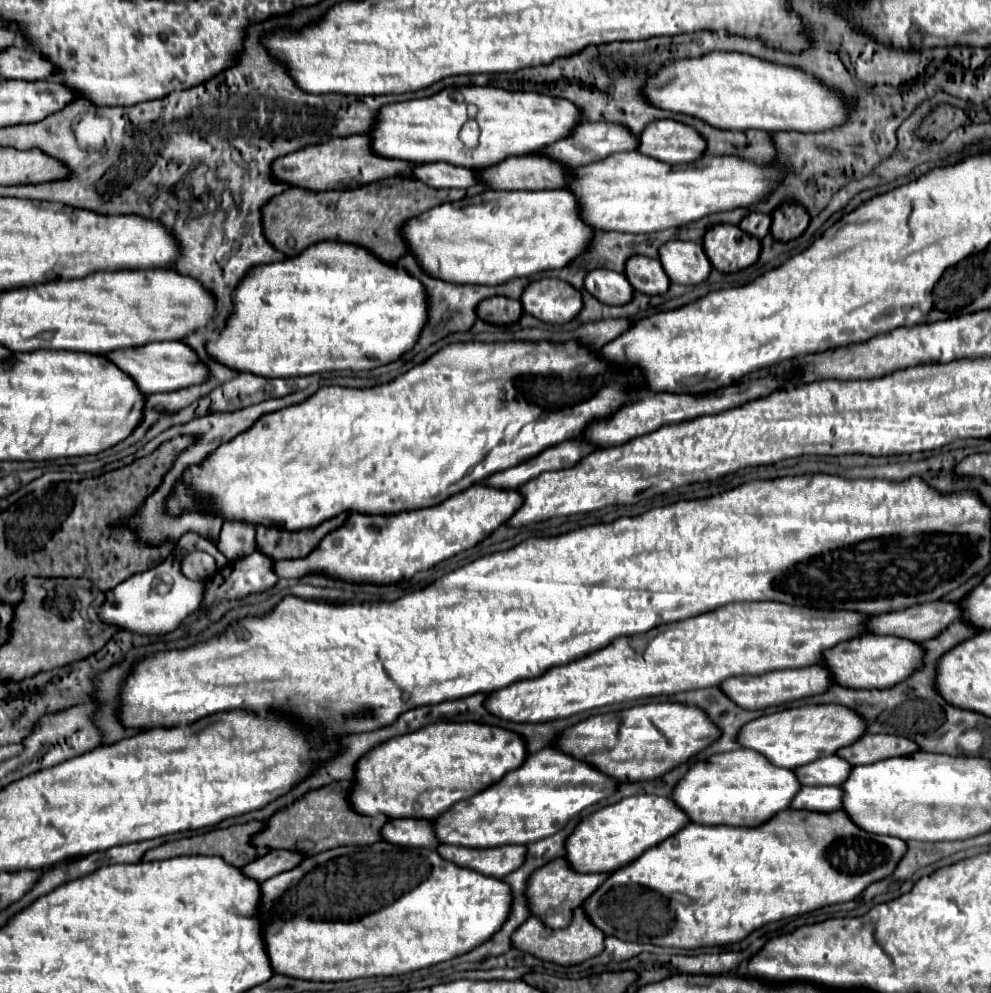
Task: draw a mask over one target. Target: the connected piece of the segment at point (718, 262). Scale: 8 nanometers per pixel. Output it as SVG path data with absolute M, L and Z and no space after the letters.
M725 223L715 225L705 233L703 247L705 247L705 253L709 253L709 261L713 261L713 267L721 273L737 273L741 269L747 269L761 255L761 241L757 241L755 237L749 237L747 233L741 233L741 229L735 225L725 225Z

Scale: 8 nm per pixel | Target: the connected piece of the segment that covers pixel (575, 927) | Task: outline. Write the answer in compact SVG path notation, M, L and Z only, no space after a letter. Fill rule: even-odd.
M577 909L577 913L573 913L573 921L567 929L549 929L545 923L541 923L533 915L513 933L511 939L513 939L513 947L517 947L519 951L531 953L543 961L551 961L557 965L577 965L577 963L583 963L583 961L603 953L603 949L605 949L605 943L603 943L605 933L589 921L589 917L583 909Z

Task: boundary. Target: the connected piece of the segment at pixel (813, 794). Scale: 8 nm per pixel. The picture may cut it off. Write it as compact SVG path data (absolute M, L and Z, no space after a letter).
M803 787L793 799L793 809L817 809L823 813L843 807L841 787Z

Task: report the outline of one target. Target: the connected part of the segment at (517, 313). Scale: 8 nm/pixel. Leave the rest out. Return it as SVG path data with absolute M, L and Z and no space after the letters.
M491 297L477 307L477 315L483 321L489 321L493 325L511 325L521 319L523 307L515 299L507 297Z

